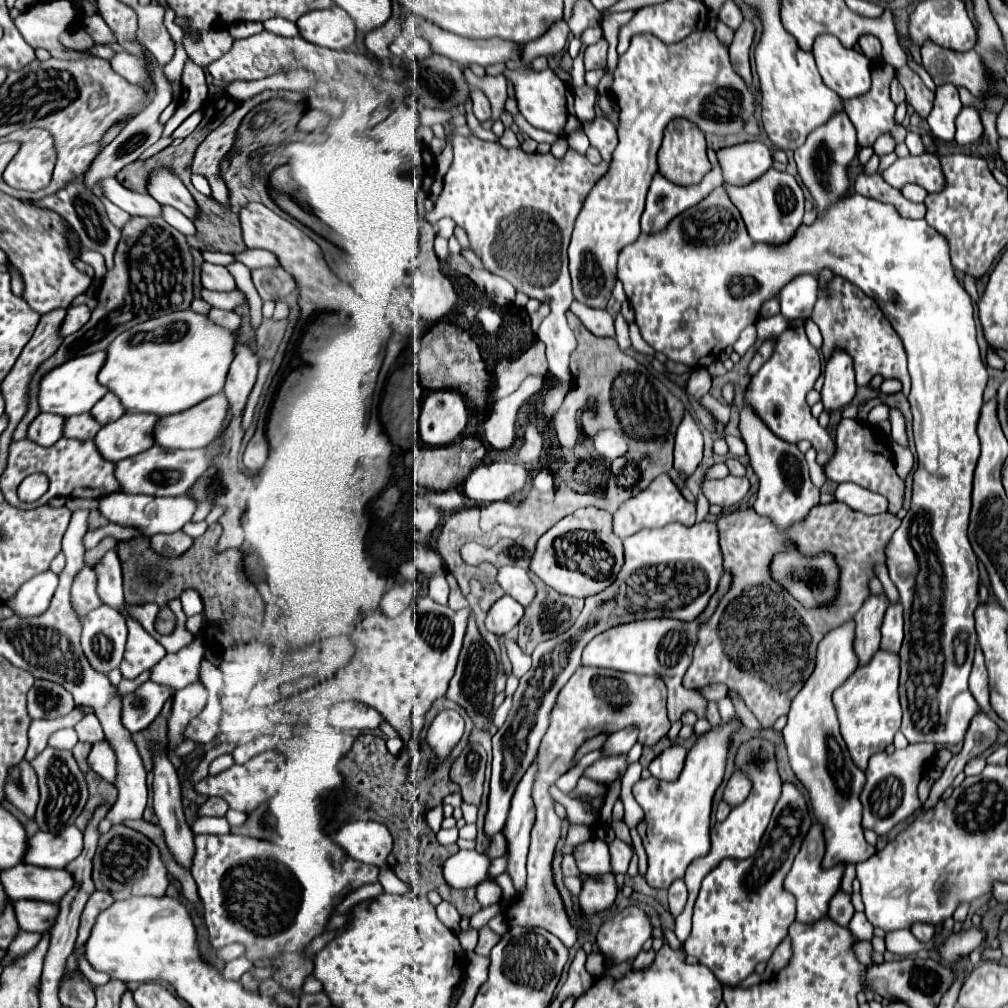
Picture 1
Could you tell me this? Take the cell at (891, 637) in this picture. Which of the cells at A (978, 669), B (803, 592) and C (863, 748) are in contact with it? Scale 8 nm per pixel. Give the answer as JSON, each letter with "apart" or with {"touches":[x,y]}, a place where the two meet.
{"A":"apart","B":"apart","C":{"touches":[888,651]}}

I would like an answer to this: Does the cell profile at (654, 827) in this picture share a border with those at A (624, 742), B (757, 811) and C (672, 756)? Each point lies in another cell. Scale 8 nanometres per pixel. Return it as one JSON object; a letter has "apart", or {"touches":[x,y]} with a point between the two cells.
{"A":"apart","B":{"touches":[699,856]},"C":{"touches":[678,774]}}

